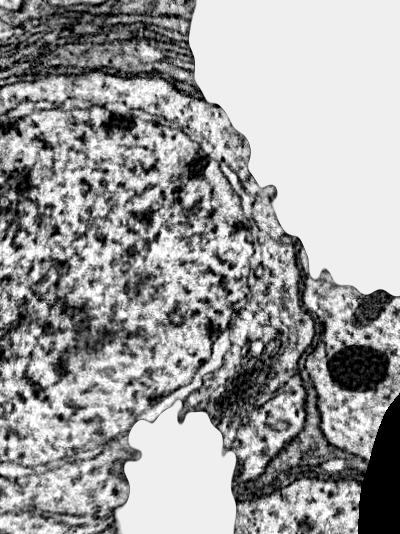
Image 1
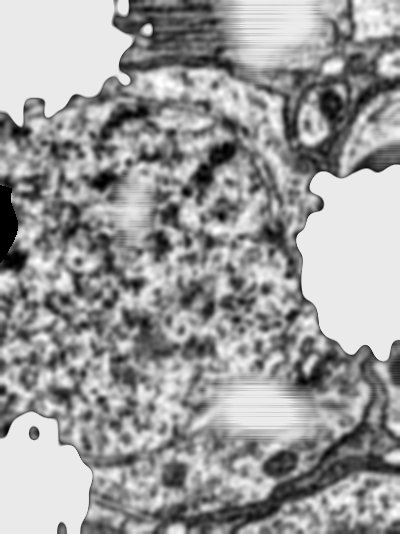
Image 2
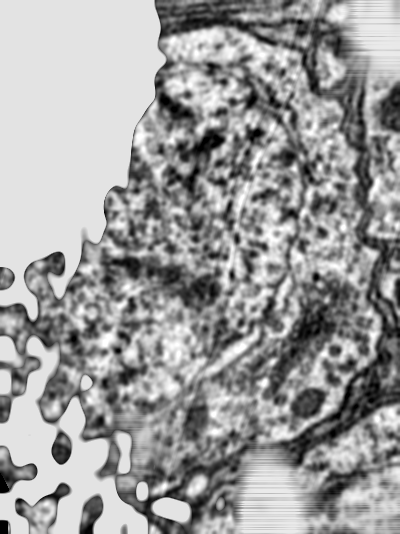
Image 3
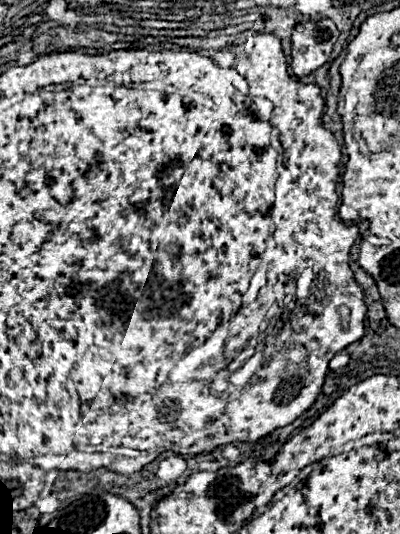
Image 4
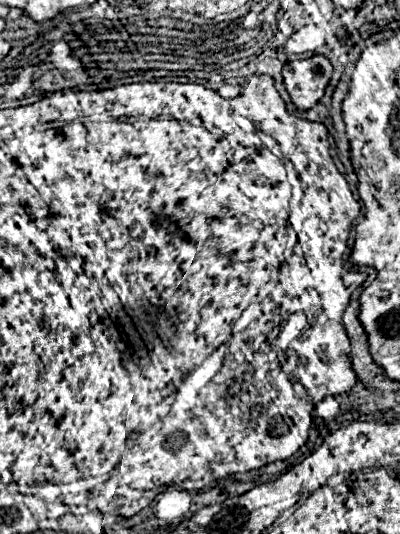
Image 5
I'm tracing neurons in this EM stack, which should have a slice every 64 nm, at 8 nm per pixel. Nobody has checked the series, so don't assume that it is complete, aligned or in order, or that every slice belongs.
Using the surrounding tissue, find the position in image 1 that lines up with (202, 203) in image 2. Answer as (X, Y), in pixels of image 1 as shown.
(174, 209)

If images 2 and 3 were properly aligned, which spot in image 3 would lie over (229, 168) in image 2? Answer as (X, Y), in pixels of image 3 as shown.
(243, 121)

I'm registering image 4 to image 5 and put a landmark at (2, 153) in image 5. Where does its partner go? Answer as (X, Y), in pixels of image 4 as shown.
(3, 115)

